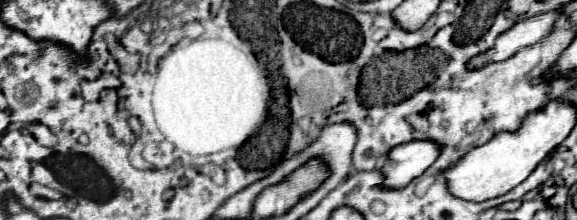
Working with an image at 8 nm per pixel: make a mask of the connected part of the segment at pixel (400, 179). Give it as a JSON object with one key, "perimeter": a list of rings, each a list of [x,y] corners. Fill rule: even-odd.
{"perimeter":[[[413,140],[413,142],[401,144],[401,146],[393,148],[387,154],[387,160],[385,162],[381,162],[383,182],[385,182],[387,188],[403,188],[411,180],[415,180],[417,176],[421,176],[437,158],[439,158],[439,144],[435,144],[433,140]]]}

